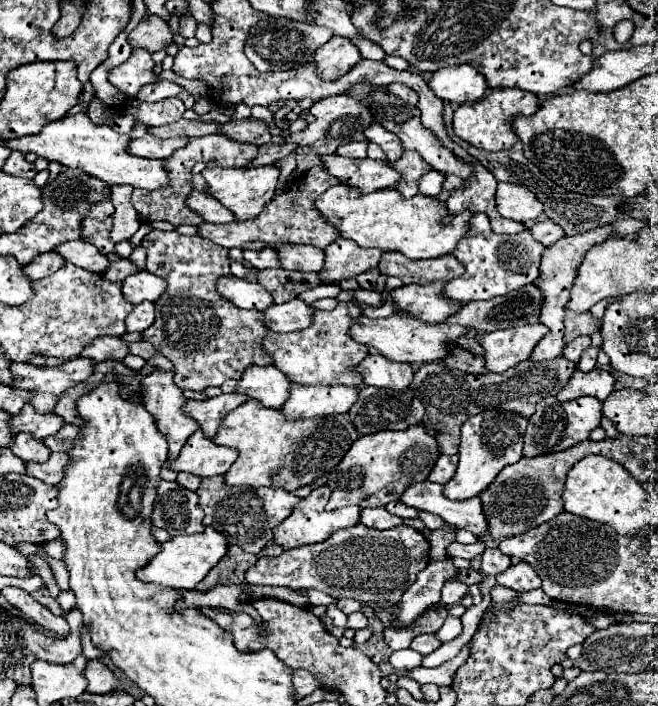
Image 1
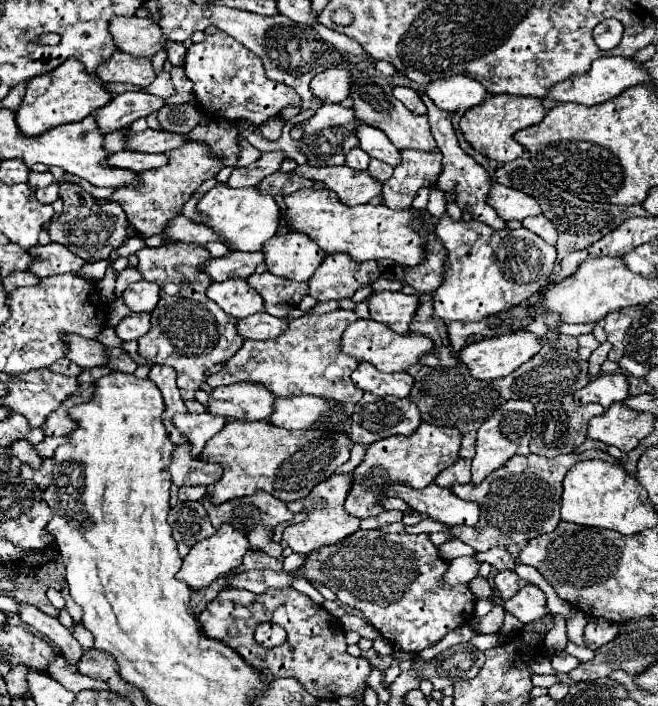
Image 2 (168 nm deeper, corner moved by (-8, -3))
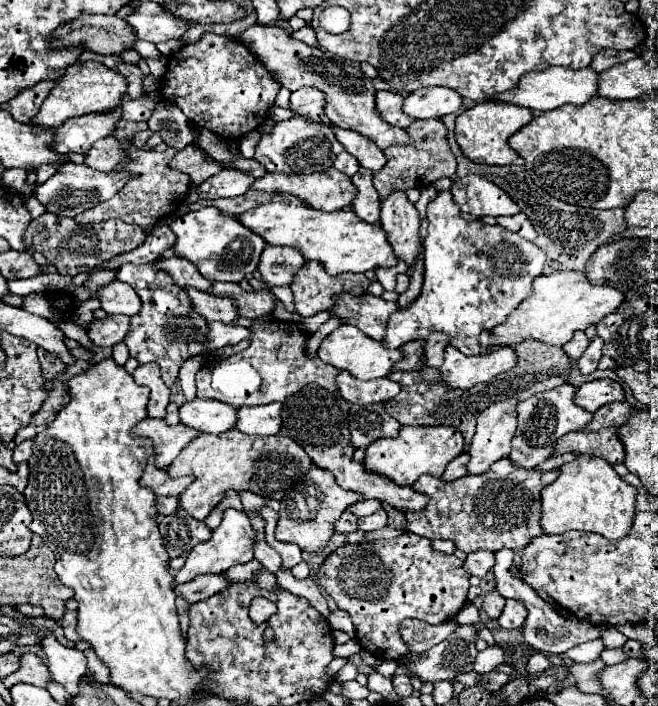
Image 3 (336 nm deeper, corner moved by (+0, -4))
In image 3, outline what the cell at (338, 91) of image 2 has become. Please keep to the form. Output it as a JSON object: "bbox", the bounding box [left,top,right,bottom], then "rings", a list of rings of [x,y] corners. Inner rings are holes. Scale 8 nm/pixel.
{"bbox":[290,88,324,122],"rings":[[[300,88],[292,92],[290,96],[290,110],[296,114],[302,114],[306,118],[312,118],[316,122],[322,122],[324,118],[324,92],[318,88]]]}

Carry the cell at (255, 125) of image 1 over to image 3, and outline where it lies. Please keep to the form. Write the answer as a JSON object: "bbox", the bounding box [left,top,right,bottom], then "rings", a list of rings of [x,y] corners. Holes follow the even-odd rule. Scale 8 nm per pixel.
{"bbox":[172,144,224,184],"rings":[[[188,144],[184,150],[180,150],[172,162],[172,168],[186,172],[194,184],[202,184],[204,180],[208,180],[210,176],[218,174],[220,170],[224,170],[224,166],[220,162],[216,162],[214,158],[210,158],[200,146],[196,144]]]}

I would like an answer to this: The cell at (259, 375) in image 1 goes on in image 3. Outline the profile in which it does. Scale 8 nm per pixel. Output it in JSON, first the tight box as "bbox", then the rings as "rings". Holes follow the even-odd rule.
{"bbox":[180,398,238,434],"rings":[[[196,398],[180,406],[180,422],[196,428],[198,432],[222,434],[236,426],[238,408],[218,400]]]}

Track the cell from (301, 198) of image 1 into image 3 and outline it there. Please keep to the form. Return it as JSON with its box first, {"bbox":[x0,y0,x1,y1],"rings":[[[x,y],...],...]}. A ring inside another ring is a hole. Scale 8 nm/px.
{"bbox":[104,222,176,268],"rings":[[[164,222],[156,228],[152,228],[152,232],[148,234],[148,238],[144,240],[144,244],[140,244],[136,250],[120,256],[120,258],[112,258],[108,260],[104,266],[106,268],[120,268],[120,264],[132,262],[132,264],[146,264],[146,262],[154,262],[162,256],[162,252],[166,252],[168,248],[172,248],[176,242],[176,234],[170,230],[170,224]]]}

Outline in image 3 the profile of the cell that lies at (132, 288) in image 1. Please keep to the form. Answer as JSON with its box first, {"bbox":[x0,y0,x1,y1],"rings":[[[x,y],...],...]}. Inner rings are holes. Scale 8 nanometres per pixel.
{"bbox":[96,280,142,316],"rings":[[[114,280],[106,286],[102,286],[96,296],[102,302],[102,310],[106,310],[108,314],[126,314],[126,316],[134,316],[140,312],[142,302],[136,294],[136,290],[132,286],[128,286],[126,282]]]}

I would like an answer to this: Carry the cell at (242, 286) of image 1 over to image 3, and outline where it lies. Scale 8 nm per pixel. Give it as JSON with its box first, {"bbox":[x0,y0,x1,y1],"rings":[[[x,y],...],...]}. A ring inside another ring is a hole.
{"bbox":[186,288,240,322],"rings":[[[186,288],[192,306],[196,308],[198,314],[202,314],[204,318],[208,318],[208,322],[236,322],[240,318],[238,306],[232,298],[228,296],[216,296],[216,294],[208,294],[204,290],[196,290],[196,288]]]}

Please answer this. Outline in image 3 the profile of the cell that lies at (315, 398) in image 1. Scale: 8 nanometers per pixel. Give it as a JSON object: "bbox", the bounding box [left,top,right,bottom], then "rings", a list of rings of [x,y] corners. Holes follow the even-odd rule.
{"bbox":[236,402,284,436],"rings":[[[272,402],[264,406],[244,406],[240,408],[236,428],[244,434],[254,436],[270,436],[278,434],[282,426],[282,408],[284,404]]]}

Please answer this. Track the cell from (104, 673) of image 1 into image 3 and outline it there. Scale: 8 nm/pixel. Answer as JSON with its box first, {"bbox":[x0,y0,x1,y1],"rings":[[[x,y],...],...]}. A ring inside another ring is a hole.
{"bbox":[2,652,54,688],"rings":[[[28,652],[28,654],[24,654],[24,656],[20,658],[20,668],[18,668],[18,672],[16,672],[16,674],[10,674],[10,676],[4,678],[2,682],[4,682],[6,688],[12,688],[12,686],[18,684],[18,682],[46,688],[46,686],[48,686],[50,682],[54,682],[54,680],[52,680],[52,676],[50,676],[50,670],[48,670],[46,662],[44,662],[40,656]]]}

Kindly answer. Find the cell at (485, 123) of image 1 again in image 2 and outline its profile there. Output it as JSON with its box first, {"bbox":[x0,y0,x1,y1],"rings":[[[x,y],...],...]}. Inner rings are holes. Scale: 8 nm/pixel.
{"bbox":[460,95,546,163],"rings":[[[492,95],[480,105],[468,109],[460,119],[460,129],[464,133],[464,139],[484,157],[508,163],[512,159],[518,159],[524,153],[524,147],[514,141],[514,133],[526,127],[532,127],[534,123],[540,123],[546,115],[540,99],[536,97],[518,97],[518,95]]]}

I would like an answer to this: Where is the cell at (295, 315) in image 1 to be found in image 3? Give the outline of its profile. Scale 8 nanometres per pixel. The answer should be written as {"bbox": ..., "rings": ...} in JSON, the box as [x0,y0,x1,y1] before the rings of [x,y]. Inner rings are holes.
{"bbox":[210,322,252,352],"rings":[[[210,322],[212,330],[212,352],[216,348],[228,346],[228,344],[238,344],[240,340],[246,340],[252,336],[250,328],[238,326],[238,324],[224,324],[224,322]]]}

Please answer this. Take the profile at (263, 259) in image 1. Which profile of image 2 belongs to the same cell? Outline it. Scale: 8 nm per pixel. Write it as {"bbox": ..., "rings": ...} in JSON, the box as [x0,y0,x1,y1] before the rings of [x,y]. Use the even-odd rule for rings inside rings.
{"bbox":[202,253,264,281],"rings":[[[226,253],[224,257],[212,257],[208,265],[202,265],[204,271],[212,281],[226,281],[226,279],[246,279],[254,273],[256,265],[264,261],[264,253]]]}

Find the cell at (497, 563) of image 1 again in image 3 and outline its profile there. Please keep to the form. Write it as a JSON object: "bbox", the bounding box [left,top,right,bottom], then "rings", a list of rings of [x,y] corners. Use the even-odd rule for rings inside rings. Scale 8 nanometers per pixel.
{"bbox":[482,590,504,618],"rings":[[[492,590],[492,592],[488,592],[488,594],[484,596],[482,608],[486,610],[486,614],[488,614],[490,618],[498,618],[500,612],[502,612],[502,608],[504,608],[504,598],[500,598],[500,594],[498,594],[496,590]]]}

